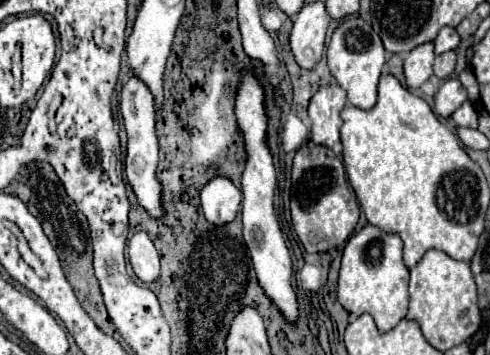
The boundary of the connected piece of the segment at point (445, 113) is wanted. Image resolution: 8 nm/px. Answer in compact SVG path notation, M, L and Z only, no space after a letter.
M446 79L444 85L434 95L434 113L442 119L448 119L464 101L466 101L466 89L458 79Z

